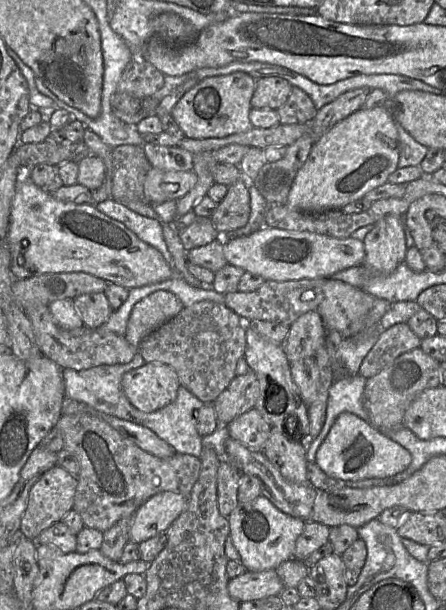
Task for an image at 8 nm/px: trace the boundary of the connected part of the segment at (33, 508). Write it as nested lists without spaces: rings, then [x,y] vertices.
[[[57,464],[45,471],[29,491],[28,504],[20,523],[22,536],[36,541],[42,531],[62,521],[64,516],[73,509],[77,483],[77,477]]]

